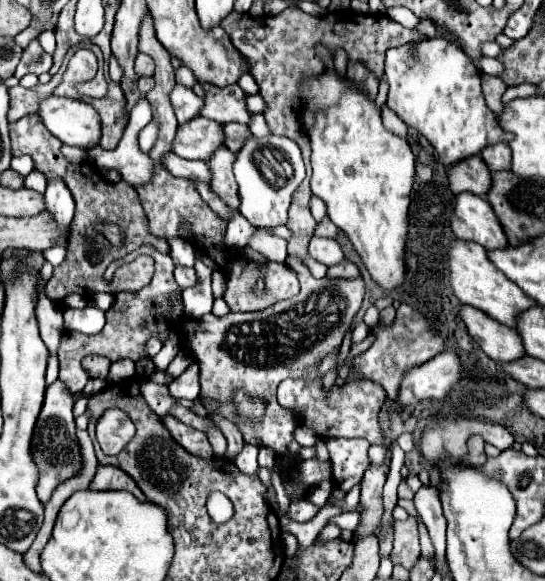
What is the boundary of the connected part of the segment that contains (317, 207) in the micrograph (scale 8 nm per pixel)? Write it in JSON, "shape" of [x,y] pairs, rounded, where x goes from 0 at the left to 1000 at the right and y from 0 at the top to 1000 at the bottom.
{"shape":[[[572,337],[569,361],[572,361],[572,372],[576,372],[576,379],[580,379],[583,386],[598,375],[598,351],[594,351],[587,341],[580,341],[580,337]]]}

